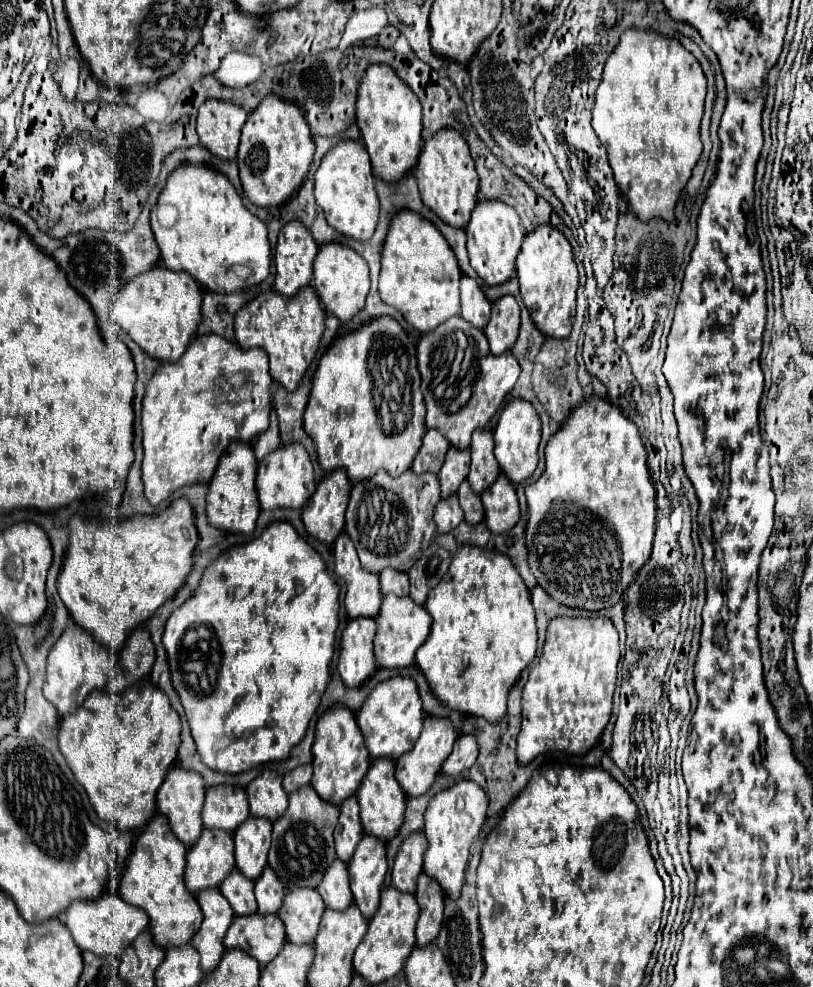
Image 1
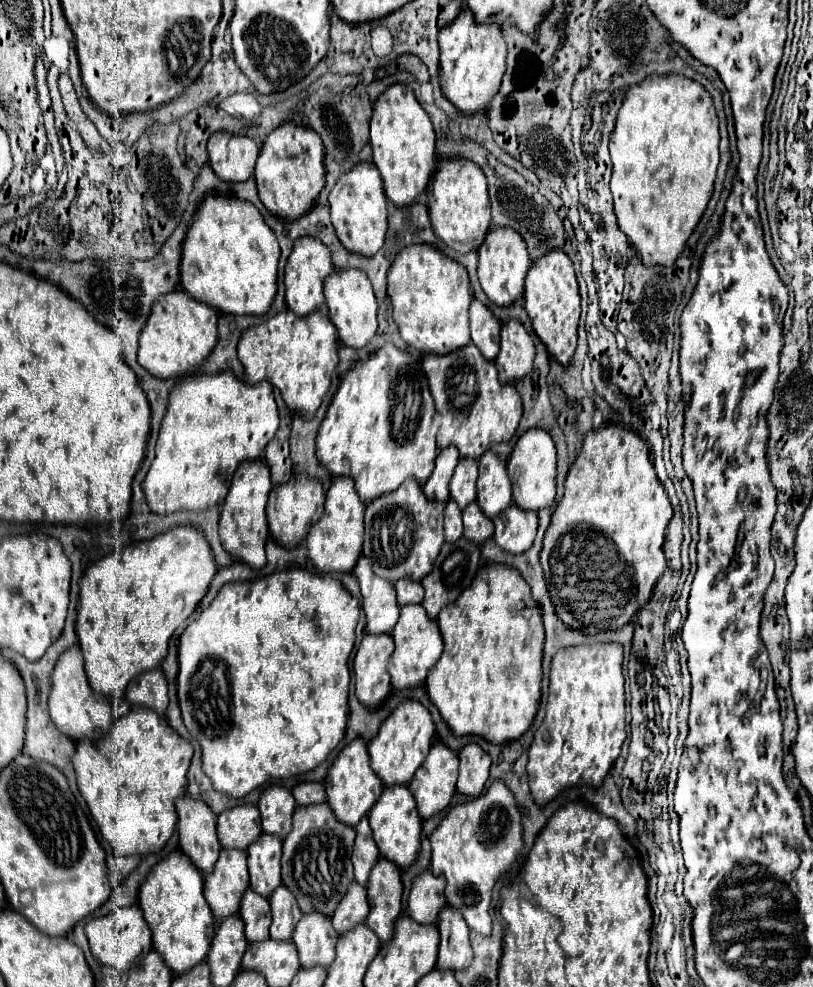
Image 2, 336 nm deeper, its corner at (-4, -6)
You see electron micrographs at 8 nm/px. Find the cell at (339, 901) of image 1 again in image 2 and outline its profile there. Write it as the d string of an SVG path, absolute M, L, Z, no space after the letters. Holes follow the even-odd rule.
M353 882L349 886L349 892L345 894L345 900L341 900L341 904L337 906L331 922L333 922L333 928L337 930L337 934L345 934L351 928L355 928L357 924L363 924L367 914L369 914L367 890L361 884Z

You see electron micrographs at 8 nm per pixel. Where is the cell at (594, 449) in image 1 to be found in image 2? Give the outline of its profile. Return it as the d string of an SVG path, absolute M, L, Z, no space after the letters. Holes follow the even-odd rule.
M603 426L599 430L589 432L589 436L585 436L585 444L581 446L577 460L571 464L571 470L567 474L565 480L565 496L561 498L561 502L557 504L553 516L551 516L551 526L545 532L545 540L543 540L543 550L541 550L541 566L545 572L545 580L549 582L549 594L551 594L551 602L557 608L557 616L573 630L581 630L583 634L599 634L605 630L617 630L621 626L625 626L627 622L631 622L631 618L637 614L639 608L643 608L653 592L653 586L657 584L659 576L665 572L667 568L667 560L663 554L663 542L665 542L665 528L671 520L671 502L655 474L653 462L649 458L649 448L647 444L631 430L619 428L619 426Z

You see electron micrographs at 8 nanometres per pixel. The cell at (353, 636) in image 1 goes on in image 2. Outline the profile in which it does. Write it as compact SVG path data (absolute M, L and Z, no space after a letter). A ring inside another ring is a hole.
M367 634L357 650L355 670L355 694L367 708L377 708L391 692L387 662L395 650L389 634Z

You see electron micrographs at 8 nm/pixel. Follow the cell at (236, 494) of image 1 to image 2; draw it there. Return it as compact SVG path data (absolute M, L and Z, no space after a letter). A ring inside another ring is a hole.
M261 460L245 462L237 468L233 476L233 484L229 486L229 494L225 498L221 520L219 520L219 536L223 548L237 560L245 562L253 570L261 570L265 566L265 542L269 538L269 526L265 518L265 506L271 492L271 476L269 466Z

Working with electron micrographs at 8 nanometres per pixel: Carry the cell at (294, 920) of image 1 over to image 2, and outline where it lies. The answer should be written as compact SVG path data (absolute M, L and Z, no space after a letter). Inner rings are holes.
M319 912L305 914L295 932L293 942L299 952L299 960L303 968L311 966L329 966L335 960L335 944L339 936L331 926L331 920L321 916Z

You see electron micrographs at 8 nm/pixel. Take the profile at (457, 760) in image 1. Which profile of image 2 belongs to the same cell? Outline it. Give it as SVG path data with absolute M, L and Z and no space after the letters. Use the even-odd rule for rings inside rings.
M467 744L459 752L459 780L457 780L457 792L465 796L479 796L487 778L489 778L489 766L491 758L479 744Z

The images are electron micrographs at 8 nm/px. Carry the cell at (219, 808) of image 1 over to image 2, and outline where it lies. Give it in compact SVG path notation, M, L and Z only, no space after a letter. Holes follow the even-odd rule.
M253 804L235 806L217 818L217 834L223 848L247 850L261 836L259 808Z

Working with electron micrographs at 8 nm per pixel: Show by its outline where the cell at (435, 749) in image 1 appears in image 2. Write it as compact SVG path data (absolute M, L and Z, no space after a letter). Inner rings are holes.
M435 742L425 764L417 768L417 776L409 782L409 790L417 802L419 816L429 820L445 810L455 794L459 760L457 754L441 742Z

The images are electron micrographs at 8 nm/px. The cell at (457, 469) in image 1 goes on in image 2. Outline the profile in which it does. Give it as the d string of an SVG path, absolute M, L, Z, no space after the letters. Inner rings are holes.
M461 458L449 484L451 498L459 504L461 510L467 508L471 502L475 502L475 480L477 480L477 460Z

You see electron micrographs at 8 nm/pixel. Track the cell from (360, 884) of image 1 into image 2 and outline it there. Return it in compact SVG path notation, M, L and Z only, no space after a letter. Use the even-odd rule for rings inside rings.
M381 858L377 866L373 866L367 882L367 892L371 906L367 926L373 928L381 944L387 944L393 938L393 924L401 914L401 870L393 862Z

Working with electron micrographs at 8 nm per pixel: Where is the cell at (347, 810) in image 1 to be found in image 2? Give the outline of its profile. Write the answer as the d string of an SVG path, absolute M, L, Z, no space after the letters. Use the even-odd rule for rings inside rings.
M367 818L361 820L361 824L357 824L355 830L357 830L357 838L355 838L355 848L353 848L353 856L351 856L353 866L355 866L355 880L359 884L367 884L369 872L379 860L379 850L375 846Z

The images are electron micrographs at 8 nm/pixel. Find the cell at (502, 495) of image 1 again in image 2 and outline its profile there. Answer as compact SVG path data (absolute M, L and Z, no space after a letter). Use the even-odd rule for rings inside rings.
M509 506L505 512L493 518L495 536L493 540L509 554L523 554L533 546L537 534L537 514Z

